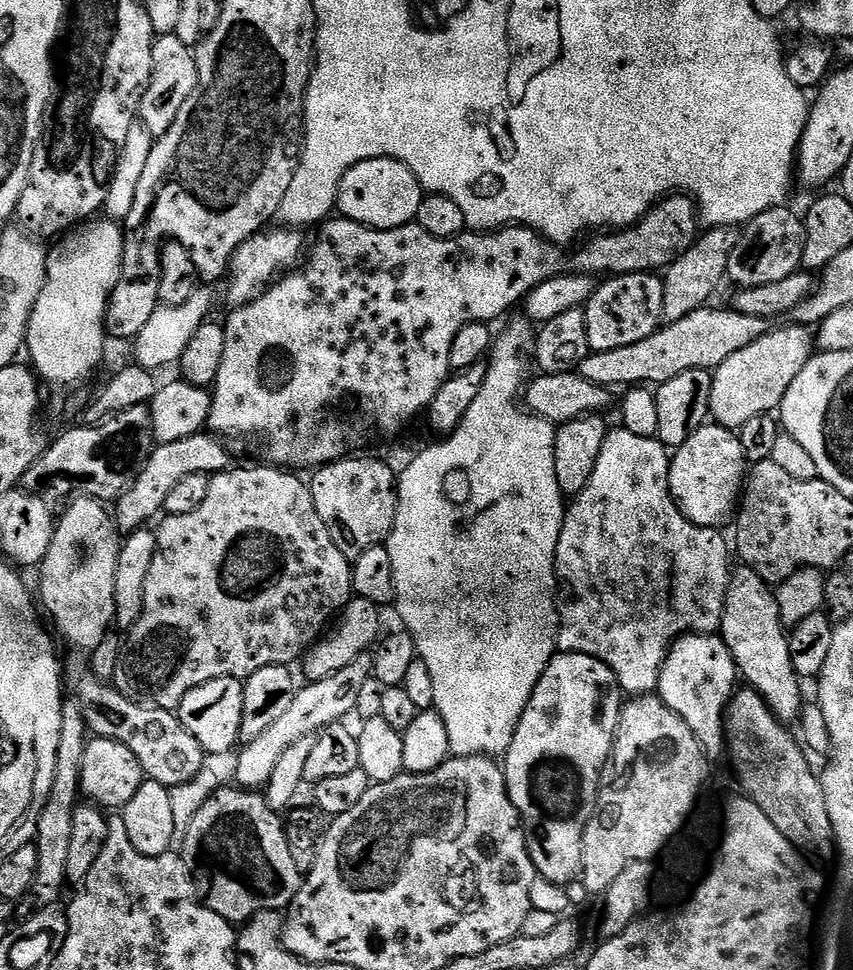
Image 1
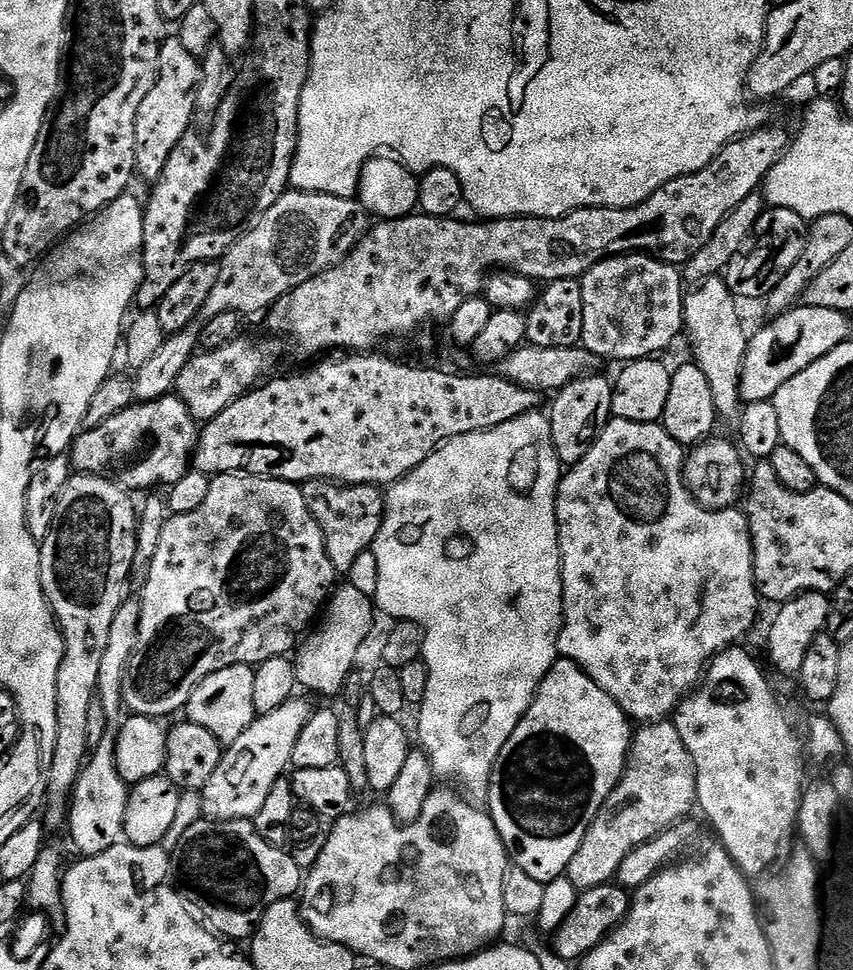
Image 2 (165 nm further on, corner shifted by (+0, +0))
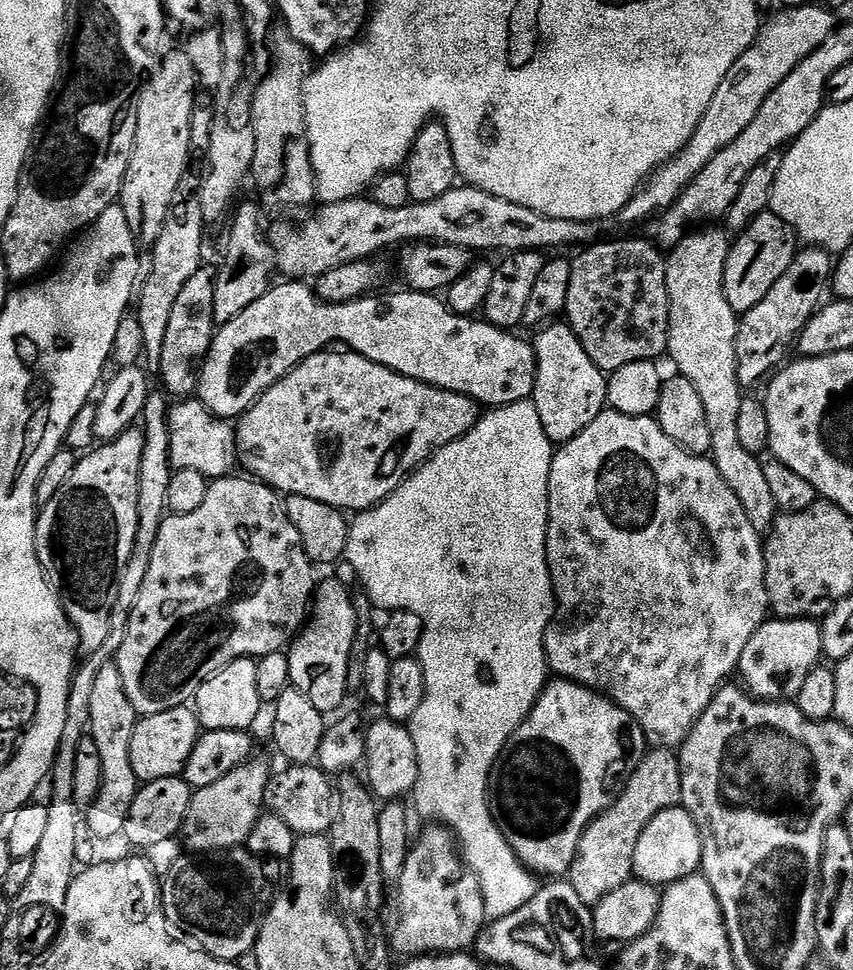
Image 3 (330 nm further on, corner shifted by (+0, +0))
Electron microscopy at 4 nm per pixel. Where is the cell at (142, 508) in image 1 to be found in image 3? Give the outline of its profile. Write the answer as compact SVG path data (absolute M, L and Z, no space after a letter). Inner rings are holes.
M325 350L303 360L294 371L283 376L273 388L266 390L266 394L262 394L262 398L249 412L239 417L238 444L242 449L243 467L245 464L252 471L249 473L255 479L267 484L269 488L275 488L277 493L314 498L314 502L322 502L326 506L334 506L341 510L349 510L348 508L367 510L383 502L391 492L399 490L404 485L404 481L417 468L422 467L437 450L465 436L480 421L481 415L481 405L471 400L469 396L423 384L414 378L398 374L370 358L359 356L351 350Z

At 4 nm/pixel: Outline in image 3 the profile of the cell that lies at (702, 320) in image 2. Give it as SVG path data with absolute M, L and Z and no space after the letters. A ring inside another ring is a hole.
M720 226L693 231L674 249L677 256L671 257L668 265L668 293L672 295L672 331L668 337L668 352L680 367L677 368L679 375L694 382L702 394L712 427L711 459L730 488L738 494L750 522L757 526L772 526L778 515L774 490L767 481L761 457L746 450L739 437L739 414L746 399L745 389L740 387L738 336L741 317L730 306L724 289L730 240L728 242L727 234L716 227Z

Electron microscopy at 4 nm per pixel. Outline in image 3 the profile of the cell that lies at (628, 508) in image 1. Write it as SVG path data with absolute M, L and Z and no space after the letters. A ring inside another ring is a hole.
M605 410L601 412L598 418L594 418L594 422L590 422L590 426L586 426L586 430L582 430L580 436L575 436L563 445L553 455L552 458L552 477L550 478L550 518L548 519L548 565L552 571L552 583L556 585L556 614L554 623L548 630L548 637L544 643L544 649L548 655L548 667L557 677L566 680L575 680L576 683L584 685L585 688L592 688L596 692L603 692L608 699L613 700L618 706L622 706L635 718L642 726L644 731L644 739L653 749L656 750L676 750L684 743L688 735L692 733L697 722L702 718L704 711L710 706L715 699L718 689L725 683L724 680L731 672L735 673L740 666L742 658L742 650L746 650L746 642L750 642L750 638L754 638L754 634L764 625L764 621L769 619L770 605L768 603L768 586L766 584L766 570L764 569L764 544L762 536L758 533L757 525L750 522L750 518L746 514L746 510L742 506L742 502L738 498L738 494L734 492L726 482L726 478L722 476L718 466L707 455L689 452L678 442L674 442L674 438L670 438L670 434L666 434L666 430L660 425L659 419L652 416L627 416L625 412L617 412L615 410Z

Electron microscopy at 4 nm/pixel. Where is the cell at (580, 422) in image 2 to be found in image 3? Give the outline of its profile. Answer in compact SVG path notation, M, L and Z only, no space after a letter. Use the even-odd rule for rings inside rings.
M552 322L541 332L544 333L534 340L537 361L534 403L553 445L563 446L580 436L605 411L610 400L610 380L593 362L571 324Z

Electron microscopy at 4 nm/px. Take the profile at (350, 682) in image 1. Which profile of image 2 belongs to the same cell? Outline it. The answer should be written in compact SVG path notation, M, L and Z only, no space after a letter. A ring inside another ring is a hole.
M300 699L287 700L282 706L278 706L278 710L257 715L242 738L223 749L218 770L214 770L210 782L206 782L202 789L203 815L207 819L255 821L270 790L274 790L277 782L289 771L294 742L298 742L302 726L306 726L306 722L312 717L313 705Z

